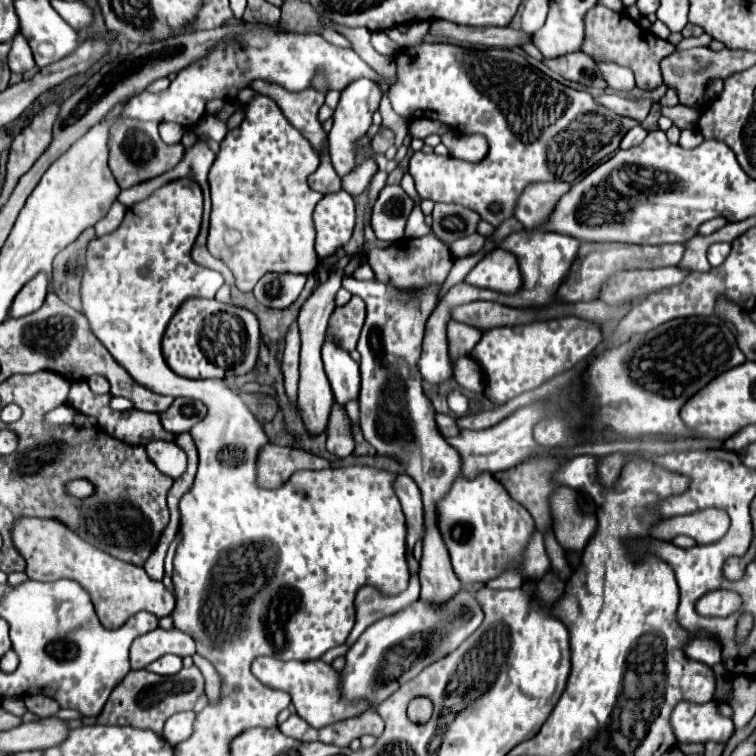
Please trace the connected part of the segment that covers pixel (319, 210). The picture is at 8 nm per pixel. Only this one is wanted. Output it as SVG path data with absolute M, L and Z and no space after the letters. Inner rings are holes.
M346 191L324 195L314 209L316 225L316 253L326 259L336 253L354 229L354 201Z

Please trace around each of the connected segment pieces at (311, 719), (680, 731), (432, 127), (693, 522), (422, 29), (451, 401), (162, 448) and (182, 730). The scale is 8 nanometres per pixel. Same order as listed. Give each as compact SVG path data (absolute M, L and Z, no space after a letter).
M258 657L252 663L252 673L264 685L290 693L296 713L316 729L322 729L336 721L352 719L358 713L368 711L368 705L364 705L364 701L360 701L360 705L348 705L348 701L340 697L340 673L324 661L280 661L276 657Z
M678 703L672 713L672 727L678 743L706 743L726 741L734 733L734 723L718 713L718 703L704 705Z
M412 119L408 125L408 133L412 137L418 137L418 139L426 139L432 133L442 135L446 131L448 131L446 125L442 125L440 121L432 121L432 119Z
M704 509L690 515L670 517L664 521L664 539L672 541L676 535L688 535L698 545L720 541L730 529L730 517L724 509Z
M418 21L412 23L405 33L400 33L397 27L387 29L386 34L390 39L397 43L400 49L416 46L422 41L424 33L427 33L430 27L429 21Z
M456 387L450 395L448 395L448 407L452 409L452 413L460 419L466 417L466 395L460 391L460 387Z
M150 441L146 445L152 463L168 477L180 479L186 469L186 453L174 441Z
M184 711L172 715L164 725L164 739L176 747L178 743L186 741L192 735L192 723L194 723L194 711Z

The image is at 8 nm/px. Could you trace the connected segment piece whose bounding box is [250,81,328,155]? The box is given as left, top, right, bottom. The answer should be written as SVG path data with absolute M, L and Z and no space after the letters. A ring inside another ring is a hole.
M254 81L250 83L252 89L256 89L262 95L272 97L286 119L310 141L310 145L316 149L318 155L324 153L326 145L326 131L322 129L318 121L318 109L324 105L324 95L314 89L304 89L300 93L286 91L280 85L272 85L268 81Z

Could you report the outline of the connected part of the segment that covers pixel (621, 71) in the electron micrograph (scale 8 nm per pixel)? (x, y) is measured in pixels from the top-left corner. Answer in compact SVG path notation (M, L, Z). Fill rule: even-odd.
M598 63L600 71L604 73L604 79L608 81L608 85L616 91L630 91L634 89L634 75L630 73L630 69L614 65L614 63Z

